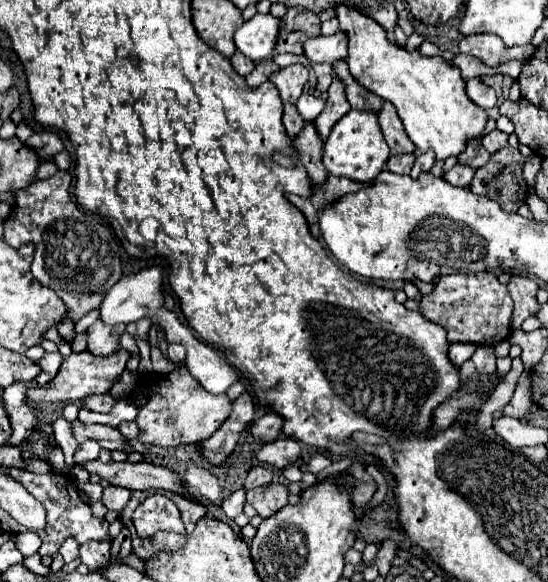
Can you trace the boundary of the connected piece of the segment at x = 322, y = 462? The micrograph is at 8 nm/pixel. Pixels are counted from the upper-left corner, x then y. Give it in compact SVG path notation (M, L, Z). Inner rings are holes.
M315 454L315 456L311 458L311 462L309 462L309 472L319 474L319 472L325 470L327 466L331 466L331 460L329 460L327 456L323 456L323 454Z

